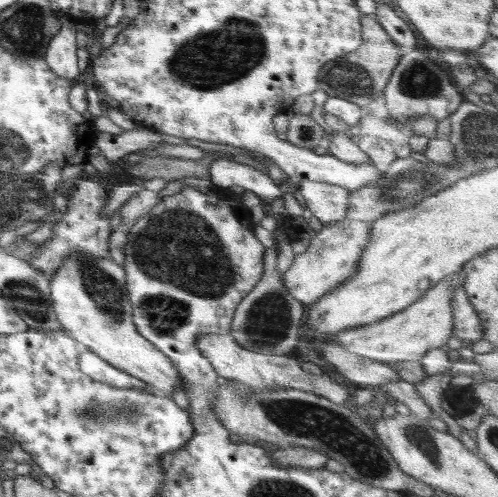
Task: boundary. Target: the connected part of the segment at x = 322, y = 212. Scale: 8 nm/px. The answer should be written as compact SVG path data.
M304 179L299 183L300 194L308 208L324 226L344 220L348 209L348 195L352 190Z

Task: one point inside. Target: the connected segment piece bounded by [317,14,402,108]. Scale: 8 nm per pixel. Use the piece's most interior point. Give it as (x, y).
(359, 77)

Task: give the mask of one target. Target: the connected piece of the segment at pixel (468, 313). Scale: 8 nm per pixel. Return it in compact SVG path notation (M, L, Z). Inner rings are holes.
M458 285L450 299L452 316L454 316L454 330L452 336L462 340L463 346L472 346L482 340L482 323L472 303L466 297L465 287Z

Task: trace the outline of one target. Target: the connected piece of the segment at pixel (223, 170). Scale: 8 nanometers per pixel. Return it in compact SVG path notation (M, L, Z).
M214 159L210 165L211 180L216 190L219 187L228 189L231 186L242 186L251 190L266 205L281 197L278 184L264 173L247 164L238 163L231 159Z

